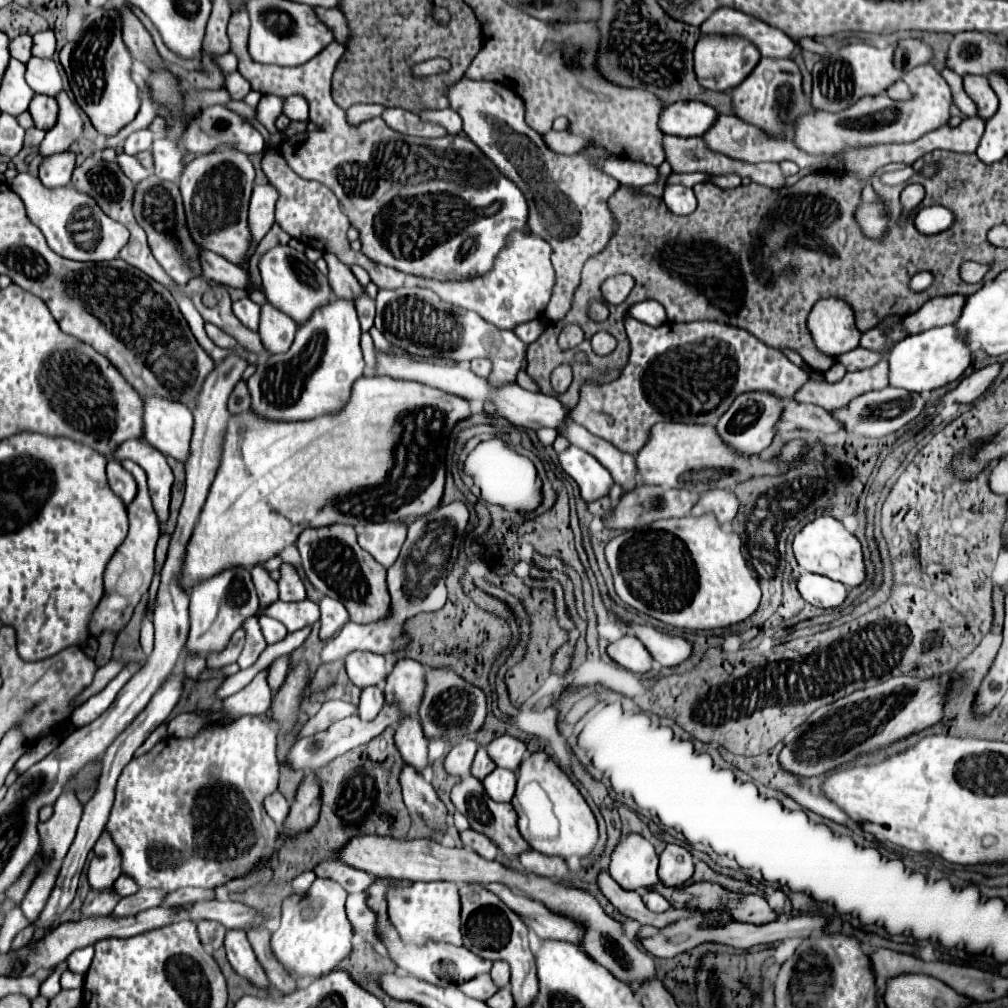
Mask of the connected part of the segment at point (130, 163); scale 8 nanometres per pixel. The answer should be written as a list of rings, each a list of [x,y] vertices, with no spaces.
[[[124,152],[118,154],[118,166],[120,170],[136,184],[138,180],[144,180],[144,176],[150,176],[150,172],[146,168],[140,166],[140,162],[134,156],[126,156]]]

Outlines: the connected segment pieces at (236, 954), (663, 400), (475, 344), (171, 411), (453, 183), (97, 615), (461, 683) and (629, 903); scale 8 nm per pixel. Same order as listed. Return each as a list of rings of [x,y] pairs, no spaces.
[[[228,930],[226,938],[224,938],[224,948],[226,948],[226,954],[228,954],[232,968],[240,976],[248,978],[252,984],[256,984],[260,988],[268,986],[266,974],[264,974],[262,966],[258,964],[256,954],[254,954],[244,930]]]
[[[630,316],[624,320],[628,340],[630,340],[630,358],[626,368],[622,368],[620,378],[610,384],[594,384],[586,382],[580,390],[580,402],[574,408],[574,422],[584,426],[594,436],[600,436],[612,442],[622,452],[636,454],[642,450],[646,440],[650,438],[650,430],[654,424],[670,420],[670,422],[686,422],[686,424],[716,424],[720,416],[730,408],[734,398],[742,392],[752,390],[768,390],[774,392],[782,400],[790,400],[794,392],[808,380],[806,372],[792,364],[780,350],[768,348],[750,332],[710,322],[664,322],[660,326],[642,324]]]
[[[480,314],[466,316],[466,340],[470,340],[470,352],[474,358],[488,358],[492,362],[490,386],[494,388],[514,384],[516,374],[526,356],[526,344],[510,330],[488,324]]]
[[[148,396],[142,410],[144,440],[164,456],[186,464],[192,438],[192,412],[184,404],[162,400],[160,396]]]
[[[242,6],[236,14],[232,14],[228,24],[230,52],[238,58],[238,72],[242,72],[242,76],[252,84],[252,88],[262,94],[274,94],[282,98],[292,94],[304,96],[310,106],[310,122],[316,124],[318,132],[322,132],[322,136],[318,136],[318,132],[310,132],[296,150],[296,154],[288,156],[288,166],[294,170],[294,160],[310,160],[310,152],[322,152],[322,170],[304,170],[302,176],[306,180],[318,180],[336,194],[342,212],[348,216],[350,224],[360,232],[362,252],[372,262],[396,268],[416,278],[432,278],[440,282],[468,280],[484,276],[494,268],[494,260],[512,232],[518,230],[524,234],[532,234],[528,228],[526,196],[504,174],[498,174],[496,178],[496,166],[472,140],[450,134],[442,138],[404,136],[388,128],[382,118],[374,118],[358,128],[348,126],[344,120],[344,110],[336,106],[330,94],[332,72],[344,52],[344,46],[340,42],[334,40],[318,56],[314,56],[302,66],[286,68],[254,62],[248,54],[248,32],[250,18],[246,16],[246,8]]]
[[[122,460],[122,466],[134,476],[134,480],[138,484],[138,494],[128,504],[130,532],[128,532],[126,540],[118,546],[118,550],[114,552],[114,556],[110,558],[110,562],[106,566],[106,572],[104,572],[104,596],[98,602],[98,606],[94,608],[94,614],[92,614],[90,624],[88,624],[88,632],[94,638],[100,636],[102,630],[120,632],[130,622],[136,604],[142,600],[142,596],[150,588],[152,574],[154,574],[154,546],[156,546],[156,540],[160,536],[160,528],[158,528],[156,512],[154,512],[152,502],[150,502],[148,486],[146,486],[146,472],[132,460]]]
[[[430,668],[426,672],[426,688],[422,694],[422,704],[418,706],[418,716],[426,738],[444,738],[446,742],[454,742],[460,736],[474,734],[484,726],[486,714],[486,694],[478,686],[460,678],[452,668]]]
[[[602,870],[598,874],[598,888],[612,902],[612,906],[618,912],[622,912],[624,916],[628,916],[632,920],[638,920],[640,924],[648,924],[648,926],[654,926],[654,928],[664,928],[670,922],[676,922],[680,918],[698,914],[698,912],[688,912],[688,908],[682,908],[682,910],[680,908],[670,908],[662,914],[654,914],[644,906],[638,892],[630,892],[630,890],[620,888],[606,870]]]

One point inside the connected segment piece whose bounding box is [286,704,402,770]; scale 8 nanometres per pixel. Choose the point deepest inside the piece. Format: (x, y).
(315, 751)

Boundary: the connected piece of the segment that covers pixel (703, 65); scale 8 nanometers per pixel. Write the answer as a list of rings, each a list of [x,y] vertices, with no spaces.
[[[700,36],[694,48],[696,80],[708,90],[726,92],[736,88],[754,70],[758,60],[760,60],[760,52],[754,50],[754,44],[746,40],[720,40],[720,36]]]

